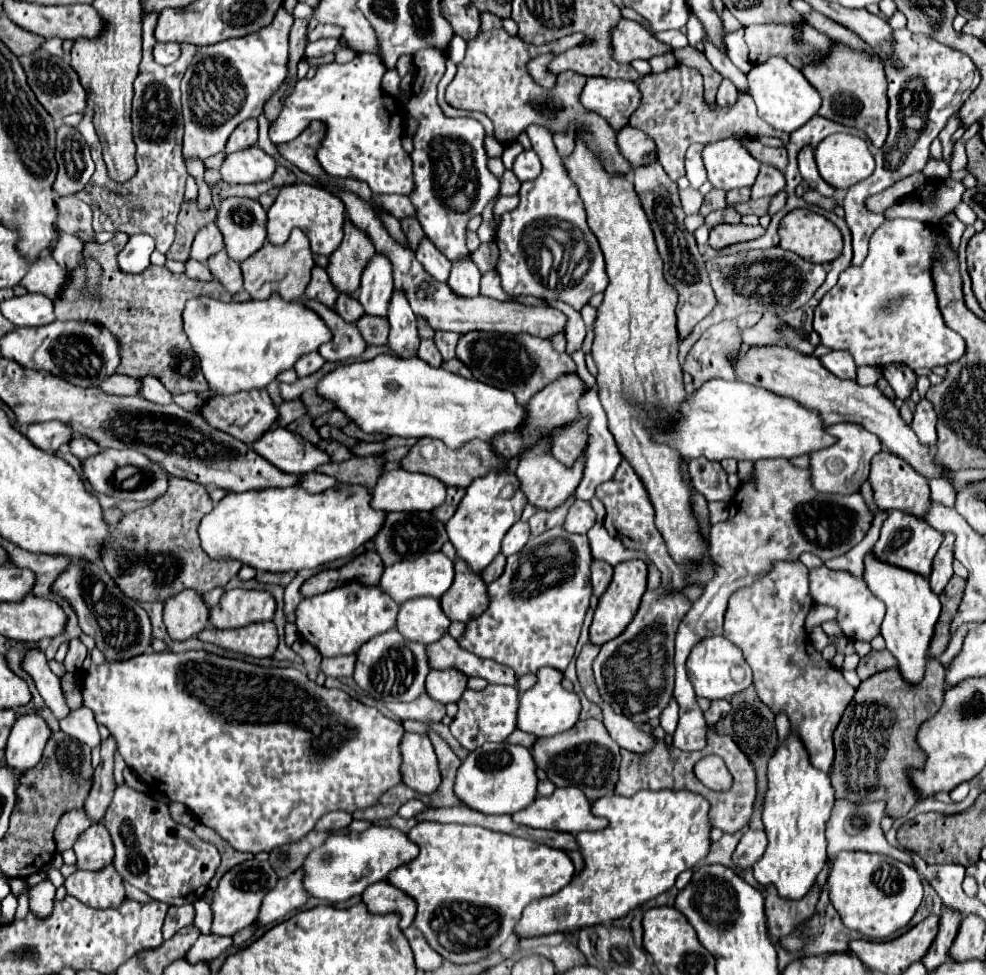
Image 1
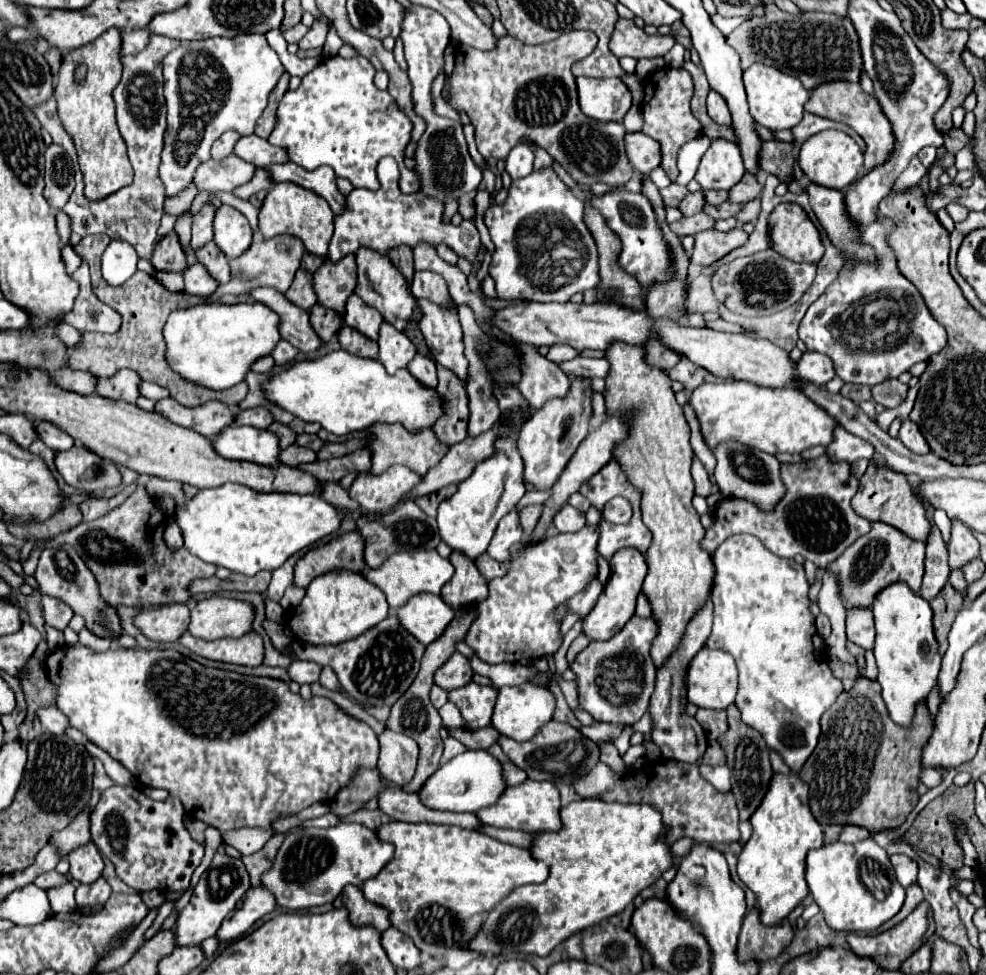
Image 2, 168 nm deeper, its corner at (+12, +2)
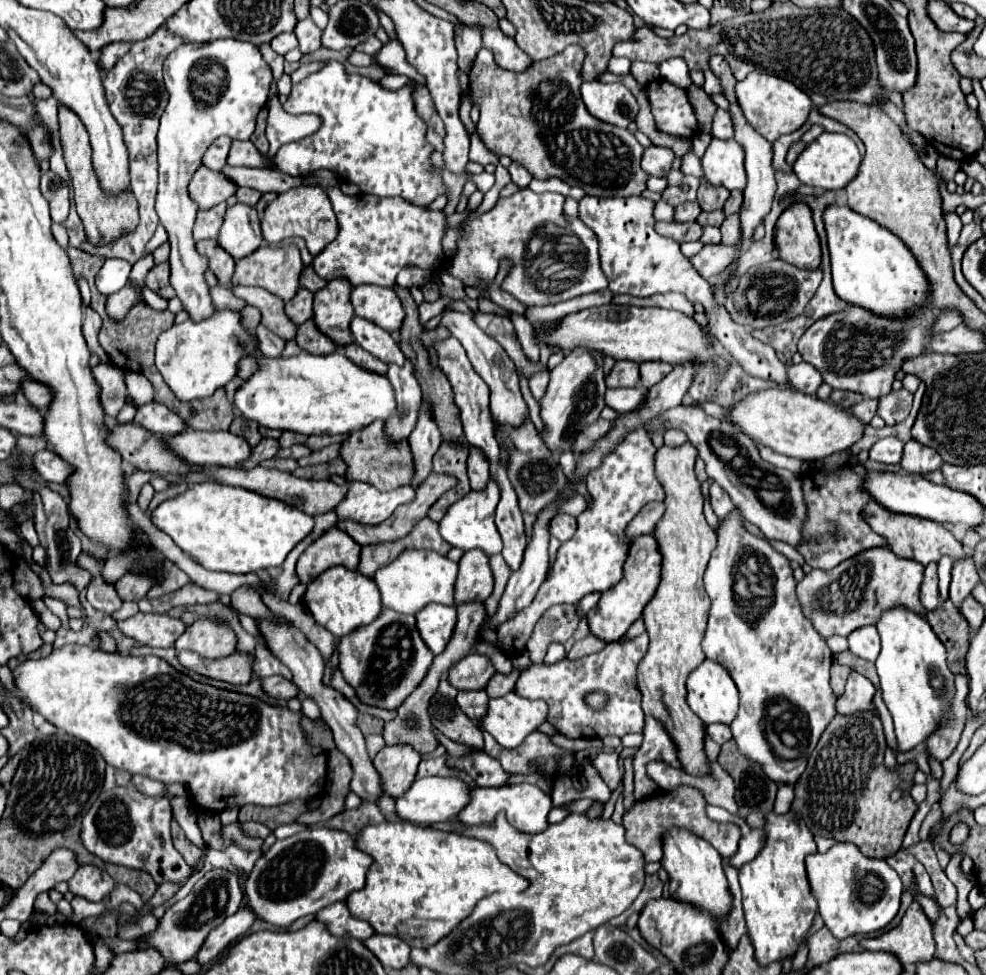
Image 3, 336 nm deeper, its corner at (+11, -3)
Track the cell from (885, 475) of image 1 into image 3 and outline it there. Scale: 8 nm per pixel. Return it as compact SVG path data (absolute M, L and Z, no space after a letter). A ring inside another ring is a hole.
M873 499L869 501L869 505L865 507L865 519L867 523L889 541L889 549L893 553L897 553L897 557L903 559L913 559L921 565L929 565L929 563L939 563L939 559L943 555L949 555L953 561L965 557L961 543L939 523L933 523L929 519L917 519L911 515L899 515L899 513L891 513L887 509L883 509L879 503L875 503Z

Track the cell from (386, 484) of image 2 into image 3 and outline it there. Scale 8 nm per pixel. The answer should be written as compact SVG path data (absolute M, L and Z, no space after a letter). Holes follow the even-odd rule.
M349 483L345 501L335 507L339 521L357 521L363 525L381 525L399 505L413 501L413 487L405 485L395 491L379 491L369 483Z

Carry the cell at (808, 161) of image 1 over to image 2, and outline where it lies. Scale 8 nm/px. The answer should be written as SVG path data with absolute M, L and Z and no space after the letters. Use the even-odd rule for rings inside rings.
M808 184L806 192L810 196L810 206L816 212L820 224L828 232L830 240L840 248L840 252L850 258L870 258L874 252L860 244L860 232L856 230L856 224L848 220L844 212L844 194L834 188L824 188L818 184Z

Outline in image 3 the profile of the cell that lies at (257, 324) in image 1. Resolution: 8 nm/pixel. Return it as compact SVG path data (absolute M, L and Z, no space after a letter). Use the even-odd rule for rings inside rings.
M215 311L213 317L193 323L191 319L173 325L159 335L155 349L155 365L179 401L211 397L237 373L237 361L257 347L255 335L241 325L237 311Z

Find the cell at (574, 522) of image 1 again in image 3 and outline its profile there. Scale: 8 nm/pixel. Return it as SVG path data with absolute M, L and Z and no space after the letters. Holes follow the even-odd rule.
M555 515L549 521L549 533L553 537L557 537L561 543L567 541L569 537L573 537L575 529L577 529L577 519L571 515Z

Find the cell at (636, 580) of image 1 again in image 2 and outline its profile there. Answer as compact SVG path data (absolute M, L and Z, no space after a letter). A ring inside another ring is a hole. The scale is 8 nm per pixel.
M622 548L612 556L612 560L610 560L610 578L608 578L596 606L592 608L592 612L588 616L584 616L584 620L582 620L582 624L584 624L582 632L590 640L608 640L608 638L612 638L634 616L636 596L642 590L644 576L646 576L646 560L644 560L644 554L640 554L638 550Z

